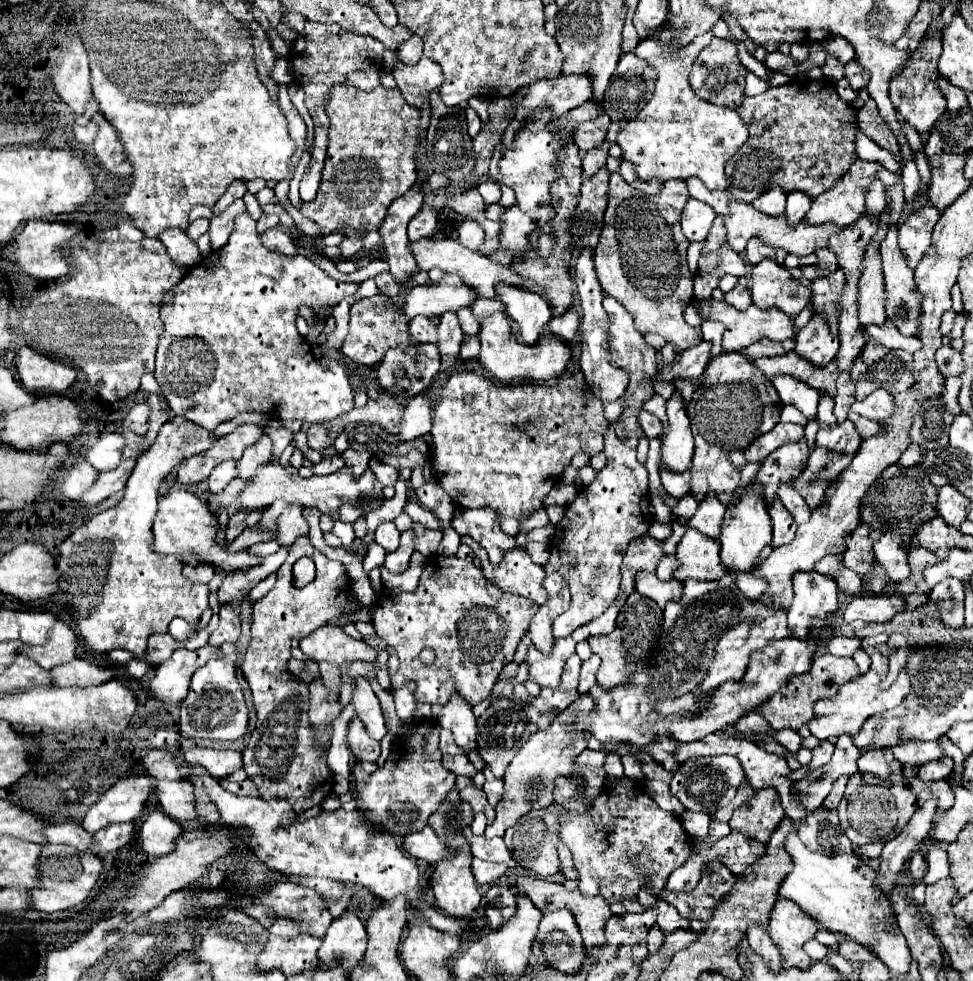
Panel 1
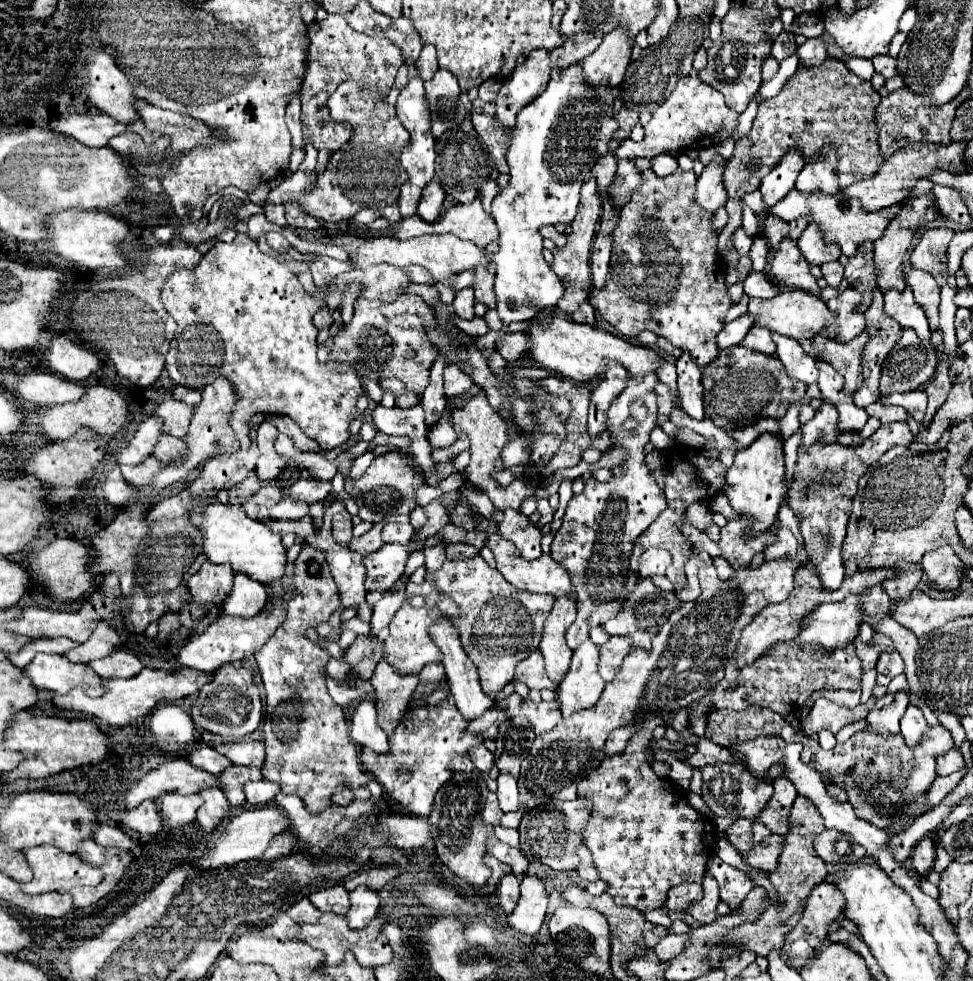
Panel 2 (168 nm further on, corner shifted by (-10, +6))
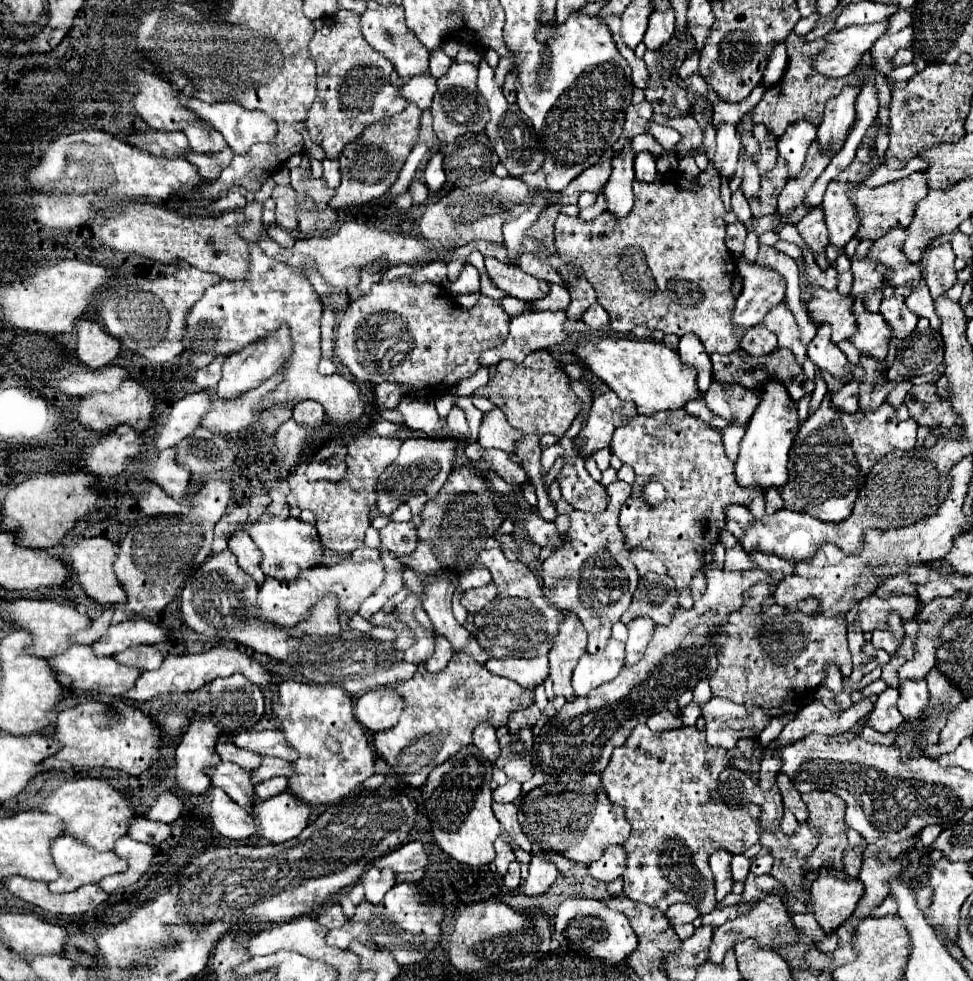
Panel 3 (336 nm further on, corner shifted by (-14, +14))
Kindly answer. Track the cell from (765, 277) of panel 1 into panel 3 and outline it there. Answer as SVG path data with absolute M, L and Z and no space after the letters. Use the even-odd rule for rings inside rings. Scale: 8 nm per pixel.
M822 205L814 207L796 227L798 227L802 239L810 245L810 249L812 249L818 265L822 269L828 269L828 261L826 261L826 255L824 255L824 249L828 245L828 229L826 229Z

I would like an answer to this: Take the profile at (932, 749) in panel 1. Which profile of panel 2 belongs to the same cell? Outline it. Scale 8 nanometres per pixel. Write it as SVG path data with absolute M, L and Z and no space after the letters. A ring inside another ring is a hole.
M908 705L904 717L900 721L900 727L902 727L902 737L904 737L906 745L916 747L922 743L922 737L928 729L928 723L926 723L926 719L918 707Z

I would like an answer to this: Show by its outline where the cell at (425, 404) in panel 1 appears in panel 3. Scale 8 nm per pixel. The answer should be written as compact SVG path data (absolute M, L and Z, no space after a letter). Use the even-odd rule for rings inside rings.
M526 311L518 317L514 317L510 321L510 335L508 339L496 347L496 349L488 349L482 353L482 365L490 367L490 365L496 365L500 363L502 359L508 359L508 361L514 361L516 365L520 365L524 361L526 355L538 351L538 349L546 349L546 347L552 347L552 345L560 345L562 341L568 339L568 331L564 329L564 321L566 321L566 311Z

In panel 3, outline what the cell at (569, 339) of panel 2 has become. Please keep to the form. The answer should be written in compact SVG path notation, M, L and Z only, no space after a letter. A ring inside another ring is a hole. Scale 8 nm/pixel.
M600 335L578 345L574 355L620 399L632 401L640 415L652 417L658 411L674 411L684 407L688 401L702 397L696 385L696 369L684 365L674 349L658 341Z

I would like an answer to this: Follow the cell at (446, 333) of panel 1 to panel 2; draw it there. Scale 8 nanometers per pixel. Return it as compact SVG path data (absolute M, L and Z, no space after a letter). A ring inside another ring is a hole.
M470 287L462 289L456 297L454 297L454 311L458 317L462 319L474 319L474 293L470 293Z

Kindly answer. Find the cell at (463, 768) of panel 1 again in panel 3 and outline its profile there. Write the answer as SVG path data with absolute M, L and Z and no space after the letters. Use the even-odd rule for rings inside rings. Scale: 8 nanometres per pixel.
M478 725L478 729L474 729L474 745L494 763L500 755L500 747L498 747L498 739L496 739L496 727L492 725Z

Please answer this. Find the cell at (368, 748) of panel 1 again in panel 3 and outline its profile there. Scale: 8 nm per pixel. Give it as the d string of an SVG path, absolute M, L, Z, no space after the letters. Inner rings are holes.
M388 687L368 691L356 703L358 721L372 733L390 729L394 723L398 723L402 711L404 711L402 697Z

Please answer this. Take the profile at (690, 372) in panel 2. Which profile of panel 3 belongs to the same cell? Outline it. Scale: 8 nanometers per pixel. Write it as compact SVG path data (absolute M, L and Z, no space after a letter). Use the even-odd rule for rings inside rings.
M682 335L680 337L680 345L678 345L678 355L682 359L682 363L692 365L698 371L698 389L702 393L706 393L706 389L712 383L712 361L706 355L702 343L698 341L696 335Z

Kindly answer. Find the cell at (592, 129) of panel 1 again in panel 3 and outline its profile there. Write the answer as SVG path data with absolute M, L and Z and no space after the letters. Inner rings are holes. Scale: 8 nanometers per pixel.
M644 101L638 105L630 105L628 113L626 113L626 123L624 123L624 131L618 139L618 143L614 145L614 151L620 151L628 139L636 137L638 133L646 133L648 125L652 123L652 107Z

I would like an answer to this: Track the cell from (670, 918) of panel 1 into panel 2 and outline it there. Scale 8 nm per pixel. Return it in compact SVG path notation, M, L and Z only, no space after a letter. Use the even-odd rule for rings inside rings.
M706 873L704 877L704 897L700 901L694 901L684 907L686 915L692 915L698 923L710 923L716 919L716 905L718 905L718 885L714 885L714 879Z

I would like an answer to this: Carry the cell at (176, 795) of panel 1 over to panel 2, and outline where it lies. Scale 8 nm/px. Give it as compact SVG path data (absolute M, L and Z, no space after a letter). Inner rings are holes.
M204 787L198 795L202 795L204 803L196 811L196 821L204 827L204 831L212 831L224 817L228 817L230 805L218 787Z

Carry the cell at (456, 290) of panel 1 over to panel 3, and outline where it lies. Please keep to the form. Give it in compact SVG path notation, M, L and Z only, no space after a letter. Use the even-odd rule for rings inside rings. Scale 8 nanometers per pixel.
M494 257L486 259L486 269L496 287L506 291L510 297L522 299L522 301L536 301L548 295L550 283L536 279L528 273L524 273L518 265L504 265Z

